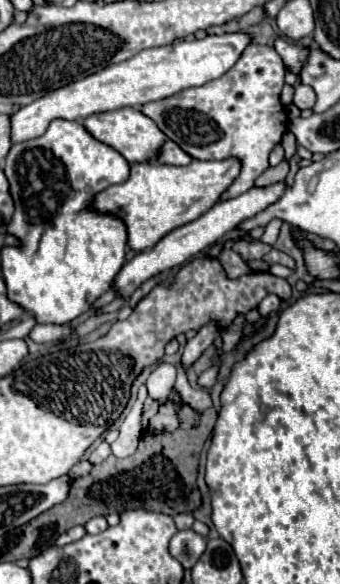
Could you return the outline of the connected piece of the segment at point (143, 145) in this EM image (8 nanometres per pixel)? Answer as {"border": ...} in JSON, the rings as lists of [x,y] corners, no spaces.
{"border":[[[123,107],[123,109],[115,109],[115,111],[105,111],[105,113],[95,113],[89,115],[81,121],[81,125],[101,143],[113,147],[115,151],[119,151],[129,163],[141,163],[141,161],[153,161],[159,147],[163,145],[163,141],[167,139],[159,127],[145,117],[141,111],[135,111],[133,107]]]}

